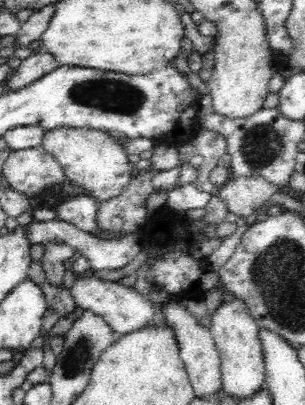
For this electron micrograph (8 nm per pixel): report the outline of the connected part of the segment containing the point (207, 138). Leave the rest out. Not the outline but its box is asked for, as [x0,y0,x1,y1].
[189,127,227,193]

